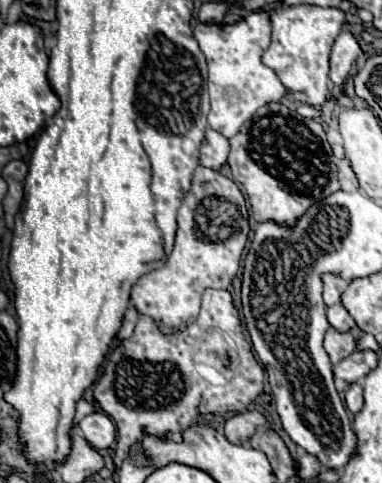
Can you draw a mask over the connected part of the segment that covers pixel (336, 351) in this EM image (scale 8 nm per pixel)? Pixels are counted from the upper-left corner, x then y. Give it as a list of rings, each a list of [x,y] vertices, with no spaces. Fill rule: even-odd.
[[[357,326],[349,328],[347,332],[339,332],[335,328],[329,328],[327,334],[325,334],[325,344],[323,346],[325,346],[331,362],[339,364],[343,358],[347,358],[355,350],[357,340],[363,338],[363,336],[365,336],[365,332],[359,330]]]

